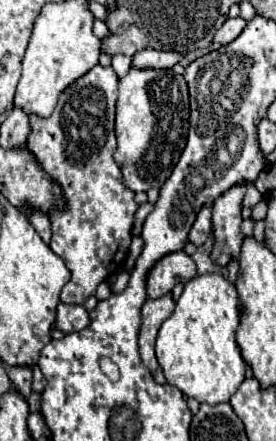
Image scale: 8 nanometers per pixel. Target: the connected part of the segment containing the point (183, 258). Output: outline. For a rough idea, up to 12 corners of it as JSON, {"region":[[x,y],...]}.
{"region":[[183,250],[155,262],[147,274],[147,296],[159,298],[197,276]]}

